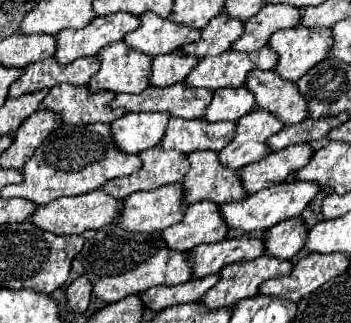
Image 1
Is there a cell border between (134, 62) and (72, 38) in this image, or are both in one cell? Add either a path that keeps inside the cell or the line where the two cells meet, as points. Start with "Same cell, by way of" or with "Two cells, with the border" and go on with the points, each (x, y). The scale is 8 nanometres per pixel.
Two cells, with the border (96, 56), (96, 54), (103, 47), (106, 47), (107, 45), (112, 45), (113, 43), (123, 40)

